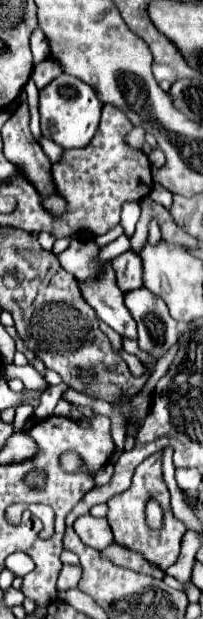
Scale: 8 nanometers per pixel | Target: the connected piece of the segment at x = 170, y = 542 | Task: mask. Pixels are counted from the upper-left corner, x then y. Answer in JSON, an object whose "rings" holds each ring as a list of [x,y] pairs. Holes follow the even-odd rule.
{"rings":[[[162,452],[146,458],[136,468],[136,472],[132,476],[132,486],[108,500],[108,508],[110,508],[108,522],[110,522],[110,528],[114,532],[114,540],[118,544],[144,554],[158,568],[166,570],[172,564],[176,564],[176,560],[180,556],[180,546],[182,546],[182,536],[186,532],[186,526],[184,526],[184,522],[180,522],[172,514],[172,508],[170,508],[170,492],[168,492],[168,488],[166,488],[166,484],[162,480],[162,468],[160,468],[162,462],[160,462],[160,458],[162,458]],[[150,500],[158,500],[158,504],[164,510],[164,524],[158,530],[146,526],[146,504]]]}

